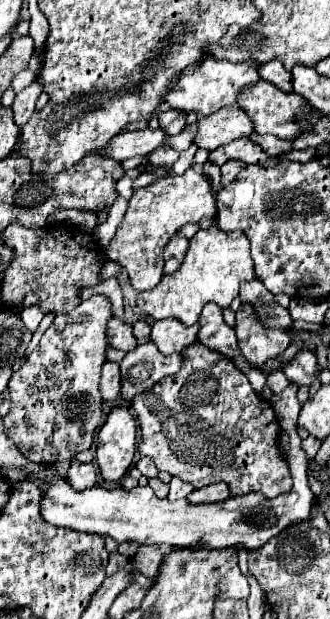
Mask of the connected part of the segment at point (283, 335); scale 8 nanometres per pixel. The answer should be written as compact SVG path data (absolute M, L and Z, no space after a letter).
M242 304L236 312L236 336L242 348L244 358L260 368L270 358L280 356L292 342L292 330L284 328L266 328L260 318L254 316L252 304Z

